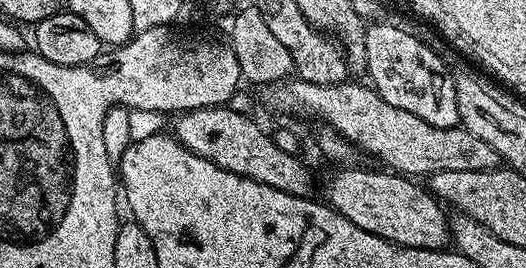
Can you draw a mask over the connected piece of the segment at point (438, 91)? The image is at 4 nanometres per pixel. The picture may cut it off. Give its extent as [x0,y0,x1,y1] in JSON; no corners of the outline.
[365,21,460,127]

